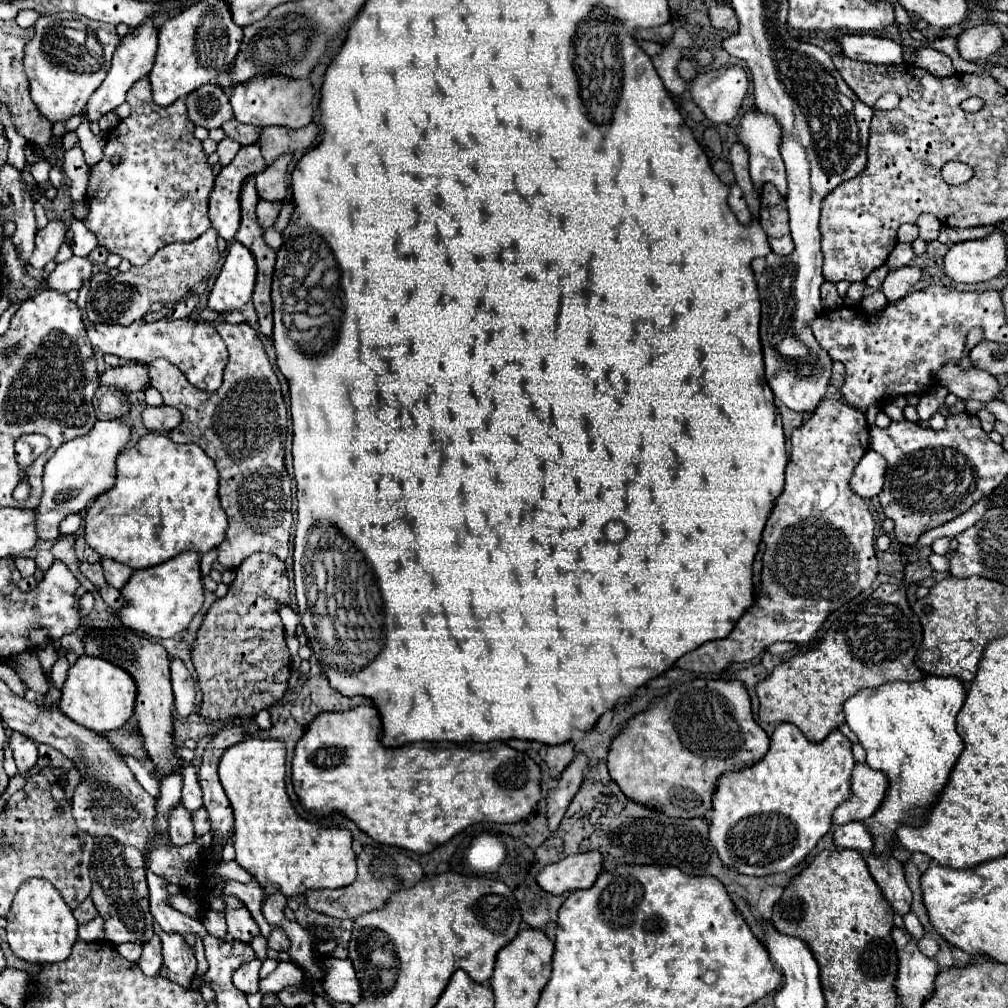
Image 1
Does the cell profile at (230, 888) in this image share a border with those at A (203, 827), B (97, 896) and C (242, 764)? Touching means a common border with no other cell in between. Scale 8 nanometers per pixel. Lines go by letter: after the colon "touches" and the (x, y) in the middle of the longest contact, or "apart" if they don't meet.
A: apart
B: apart
C: touches (261, 886)

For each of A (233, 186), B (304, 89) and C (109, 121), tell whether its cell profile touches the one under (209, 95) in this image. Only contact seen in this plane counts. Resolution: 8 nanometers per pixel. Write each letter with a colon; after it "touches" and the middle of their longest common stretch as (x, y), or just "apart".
A: apart
B: touches (230, 104)
C: apart

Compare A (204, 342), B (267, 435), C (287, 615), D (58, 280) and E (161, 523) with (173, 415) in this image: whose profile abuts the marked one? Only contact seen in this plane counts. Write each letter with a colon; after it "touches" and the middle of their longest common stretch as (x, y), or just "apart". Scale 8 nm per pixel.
A: apart
B: touches (179, 412)
C: apart
D: apart
E: touches (158, 432)

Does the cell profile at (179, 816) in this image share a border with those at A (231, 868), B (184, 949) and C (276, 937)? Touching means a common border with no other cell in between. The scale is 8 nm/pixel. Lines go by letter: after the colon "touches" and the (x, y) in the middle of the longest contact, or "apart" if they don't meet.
A: apart
B: apart
C: apart

